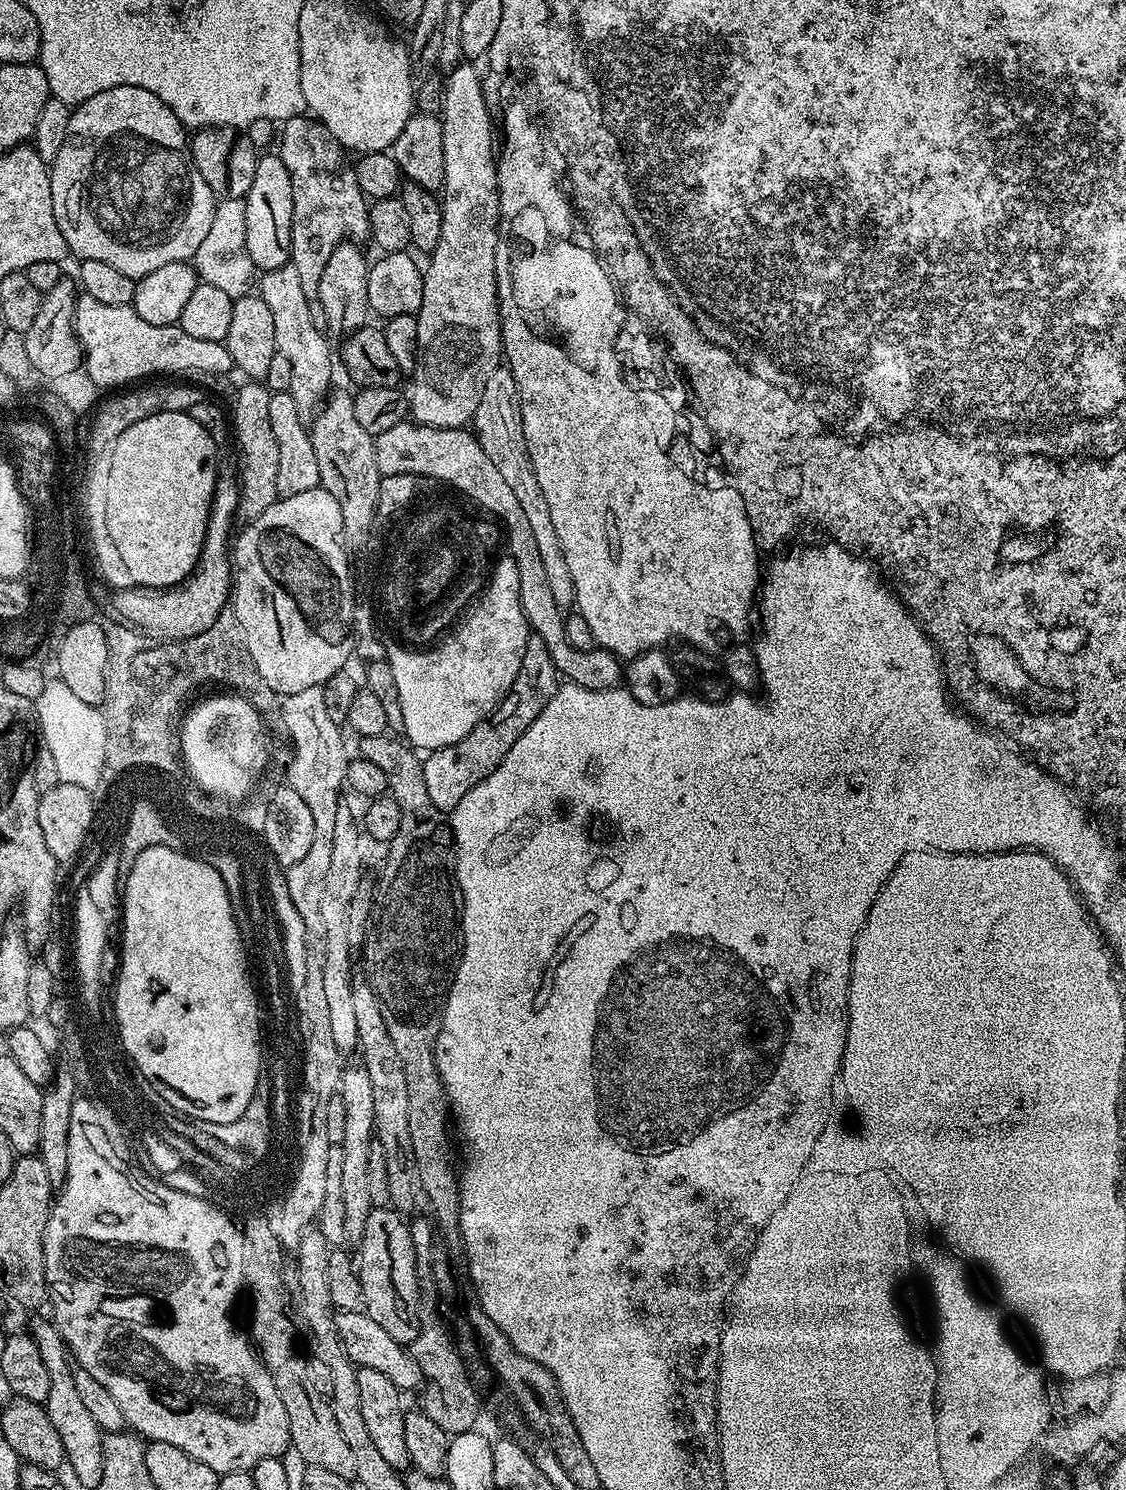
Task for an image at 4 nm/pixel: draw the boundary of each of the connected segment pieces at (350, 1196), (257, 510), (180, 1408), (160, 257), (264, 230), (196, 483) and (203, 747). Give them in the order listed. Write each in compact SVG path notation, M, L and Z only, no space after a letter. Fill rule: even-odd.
M362 1066L356 1068L345 1067L340 1073L340 1087L338 1094L346 1106L345 1134L342 1134L342 1142L339 1148L342 1150L342 1202L346 1210L346 1229L353 1241L359 1242L364 1237L366 1230L366 1218L372 1213L370 1202L369 1167L370 1146L374 1142L374 1093L370 1074Z
M244 382L230 408L230 428L240 455L240 505L236 507L236 520L241 525L254 522L278 498L278 442L274 442L274 430L270 427L271 397L263 383Z
M76 1104L76 1112L70 1110L70 1166L66 1166L64 1183L55 1193L52 1213L46 1222L44 1235L48 1300L56 1311L55 1323L63 1333L75 1363L85 1368L94 1378L94 1382L106 1386L106 1390L110 1390L118 1406L122 1406L122 1412L131 1431L148 1442L170 1442L170 1446L186 1450L190 1458L198 1458L198 1462L210 1466L210 1470L217 1474L230 1470L251 1472L254 1466L258 1466L258 1462L262 1462L262 1458L283 1457L292 1443L292 1435L290 1418L286 1406L282 1404L282 1394L278 1394L278 1386L274 1386L274 1378L265 1368L251 1339L245 1333L243 1336L232 1321L232 1307L236 1304L236 1295L245 1287L242 1262L243 1231L235 1219L232 1221L222 1209L211 1204L211 1199L203 1195L193 1194L188 1190L184 1190L178 1196L166 1194L164 1180L145 1172L140 1167L140 1161L134 1155L133 1149L131 1152L128 1146L130 1140L116 1132L112 1120L108 1120L108 1112L92 1108L92 1104Z
M114 86L110 90L102 90L94 94L94 98L86 98L86 102L72 108L70 127L66 129L66 142L62 142L62 150L58 150L58 158L50 162L52 173L52 197L54 198L54 218L58 222L58 230L62 230L62 238L66 238L66 246L73 257L80 260L95 258L98 262L107 262L120 273L126 274L132 280L138 281L150 270L158 270L158 266L166 266L179 260L188 262L193 259L210 230L210 222L214 222L214 210L218 203L212 195L210 186L206 186L206 178L198 174L192 161L190 136L186 125L176 117L174 110L158 98L158 94L150 94L150 90L142 90L142 86Z
M264 154L257 159L254 182L243 202L246 206L246 248L252 259L253 269L266 273L289 263L292 258L290 230L294 194L290 186L290 170L286 170L280 155Z
M187 412L150 414L150 418L134 422L134 426L118 438L107 496L108 529L124 552L126 567L132 567L132 577L137 575L153 585L168 580L177 580L180 584L190 575L200 557L208 529L208 511L216 493L216 460L214 438Z
M212 694L200 702L200 712L188 719L188 732L181 732L178 743L184 751L184 765L196 780L196 785L213 798L243 801L257 787L268 767L268 736L264 733L261 709L237 694Z

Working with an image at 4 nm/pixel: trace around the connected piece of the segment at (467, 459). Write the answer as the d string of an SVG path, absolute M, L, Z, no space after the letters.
M405 422L390 426L390 430L382 430L382 434L375 436L374 455L381 477L425 476L427 480L440 480L443 484L455 488L460 495L467 496L471 503L487 512L489 517L496 519L497 516L506 533L506 547L512 559L511 567L516 568L514 595L518 601L518 610L526 614L528 627L535 636L546 642L546 650L550 650L550 658L554 658L557 672L569 685L586 690L621 687L626 676L621 657L599 646L592 652L570 646L570 638L566 638L564 629L565 613L558 606L558 602L554 602L534 533L526 523L526 514L522 511L518 497L512 493L510 486L506 486L502 474L498 474L494 462L490 462L486 450L482 450L471 431L464 428L431 428L425 424Z

